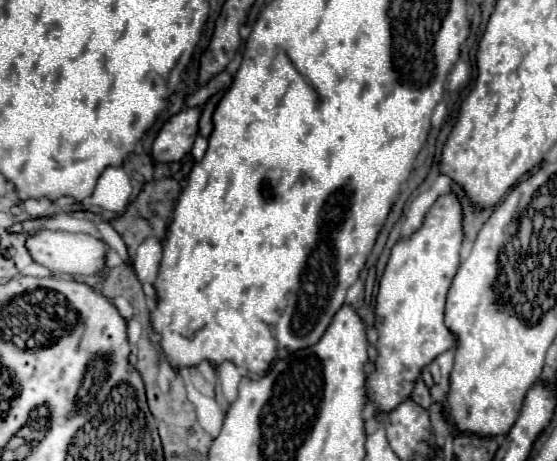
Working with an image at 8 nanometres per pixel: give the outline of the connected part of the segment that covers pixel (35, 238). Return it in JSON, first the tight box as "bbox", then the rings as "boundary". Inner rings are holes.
{"bbox":[25,230,107,276],"boundary":[[[37,230],[35,234],[29,234],[29,240],[25,240],[25,248],[29,248],[29,256],[39,264],[45,266],[51,272],[65,272],[69,276],[93,276],[103,272],[107,262],[107,250],[105,242],[83,232],[65,232],[65,230]]]}

